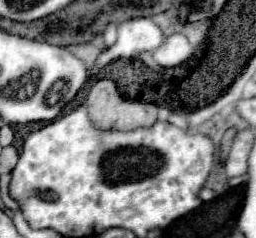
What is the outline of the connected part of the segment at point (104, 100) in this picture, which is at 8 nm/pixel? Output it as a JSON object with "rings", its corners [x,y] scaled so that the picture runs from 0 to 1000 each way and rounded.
{"rings":[[[422,328],[352,370],[336,445],[352,504],[398,546],[523,546],[594,529],[617,504],[625,462],[609,437],[484,412],[445,336]]]}

